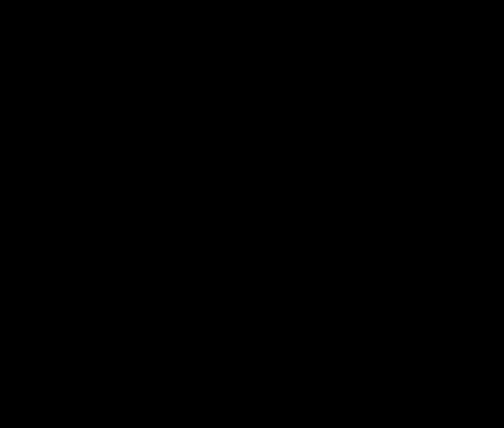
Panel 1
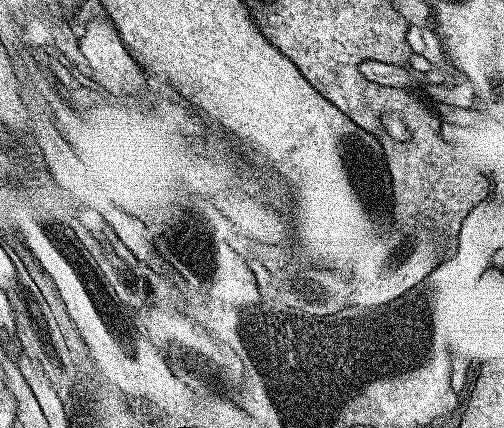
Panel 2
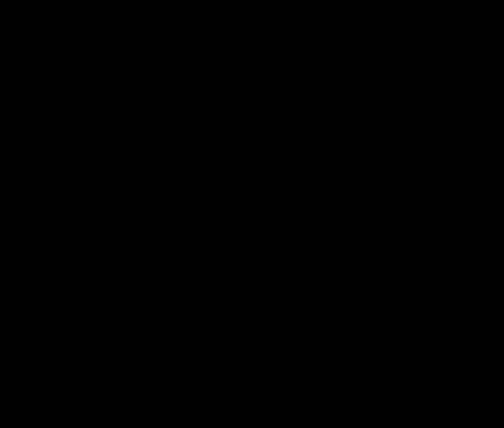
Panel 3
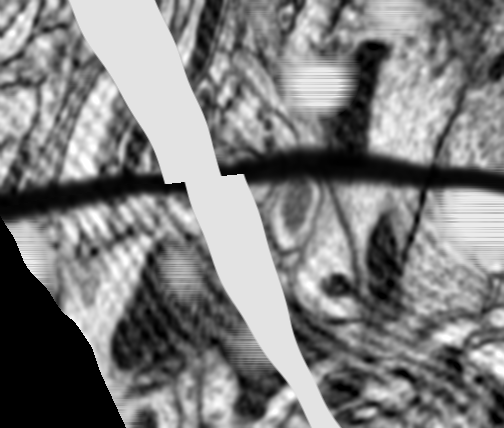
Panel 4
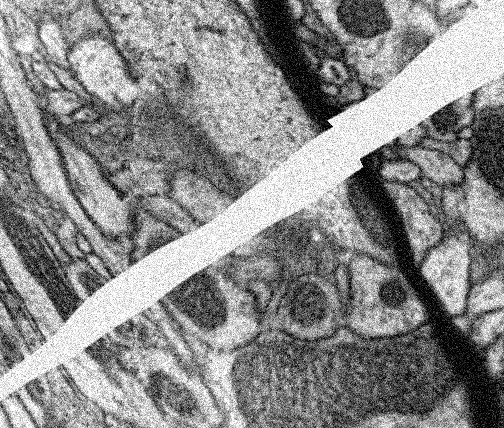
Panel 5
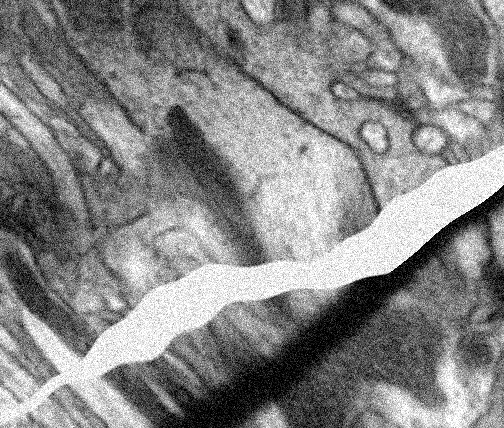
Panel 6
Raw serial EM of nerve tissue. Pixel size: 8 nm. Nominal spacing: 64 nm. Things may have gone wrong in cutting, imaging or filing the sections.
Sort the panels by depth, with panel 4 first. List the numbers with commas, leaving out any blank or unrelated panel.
4, 6, 5, 2

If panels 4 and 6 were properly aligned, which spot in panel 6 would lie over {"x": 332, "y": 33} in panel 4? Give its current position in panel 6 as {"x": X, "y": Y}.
{"x": 146, "y": 134}

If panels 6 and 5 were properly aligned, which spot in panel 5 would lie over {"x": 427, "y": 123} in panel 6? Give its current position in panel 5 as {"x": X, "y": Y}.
{"x": 396, "y": 158}

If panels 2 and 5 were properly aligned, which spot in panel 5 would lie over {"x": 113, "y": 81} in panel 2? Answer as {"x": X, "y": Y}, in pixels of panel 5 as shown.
{"x": 101, "y": 84}

